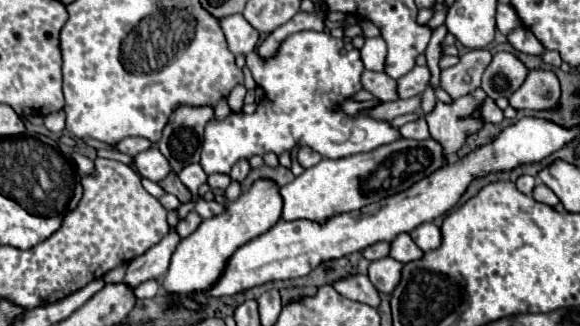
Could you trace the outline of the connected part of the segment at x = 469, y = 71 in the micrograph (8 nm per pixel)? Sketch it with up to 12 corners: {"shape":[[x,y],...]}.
{"shape":[[471,49],[441,71],[441,87],[453,99],[481,87],[487,49]]}

